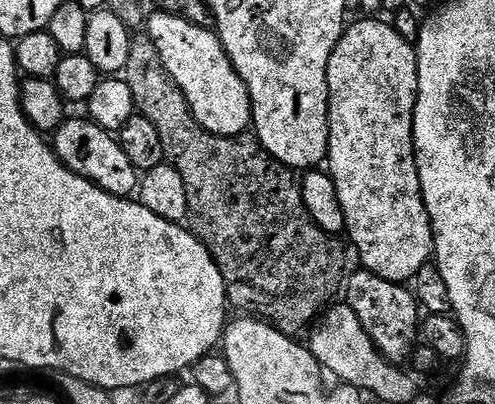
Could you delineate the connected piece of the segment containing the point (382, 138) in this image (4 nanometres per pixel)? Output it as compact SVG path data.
M378 18L362 19L366 20L360 21L359 24L351 23L343 31L338 44L332 50L330 61L328 62L326 81L328 82L328 90L330 91L330 103L333 105L330 110L328 171L334 180L336 194L340 198L340 206L344 210L346 232L348 233L348 237L350 236L351 242L354 243L354 248L358 251L359 258L362 259L361 267L380 278L391 280L394 284L405 285L407 282L415 279L415 276L422 267L431 263L434 254L434 231L430 225L430 215L422 197L422 187L420 186L418 167L416 166L416 158L414 157L414 107L418 101L418 53L415 45L406 42L389 23L381 24Z

